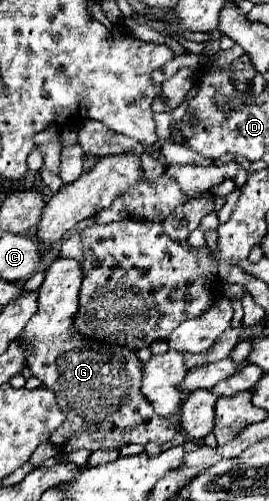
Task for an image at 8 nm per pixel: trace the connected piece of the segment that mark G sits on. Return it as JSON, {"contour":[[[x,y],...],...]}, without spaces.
{"contour":[[[56,260],[48,270],[46,278],[40,286],[38,294],[38,310],[26,324],[26,328],[20,334],[26,364],[32,370],[32,374],[42,380],[46,388],[50,388],[56,394],[58,408],[66,414],[66,420],[62,426],[58,426],[50,442],[60,452],[74,452],[80,448],[86,448],[90,452],[100,448],[122,448],[126,444],[138,442],[138,444],[164,444],[171,441],[179,430],[179,426],[168,419],[158,416],[148,398],[142,394],[142,362],[138,360],[136,352],[132,348],[126,348],[122,344],[108,344],[100,340],[92,340],[86,336],[78,336],[74,328],[74,318],[78,312],[78,294],[82,286],[84,272],[76,260]]]}

